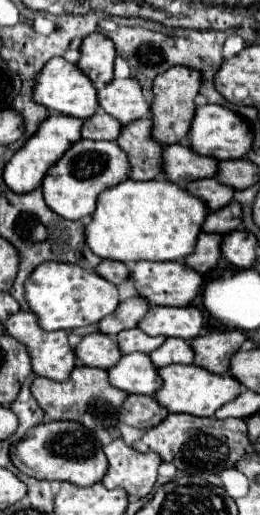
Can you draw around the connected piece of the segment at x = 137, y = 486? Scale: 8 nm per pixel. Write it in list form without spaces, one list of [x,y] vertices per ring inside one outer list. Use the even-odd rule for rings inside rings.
[[[114,439],[104,447],[108,457],[108,473],[102,483],[110,489],[124,487],[132,499],[146,497],[158,477],[158,465],[162,463],[158,453],[140,453],[128,447],[122,439]]]

